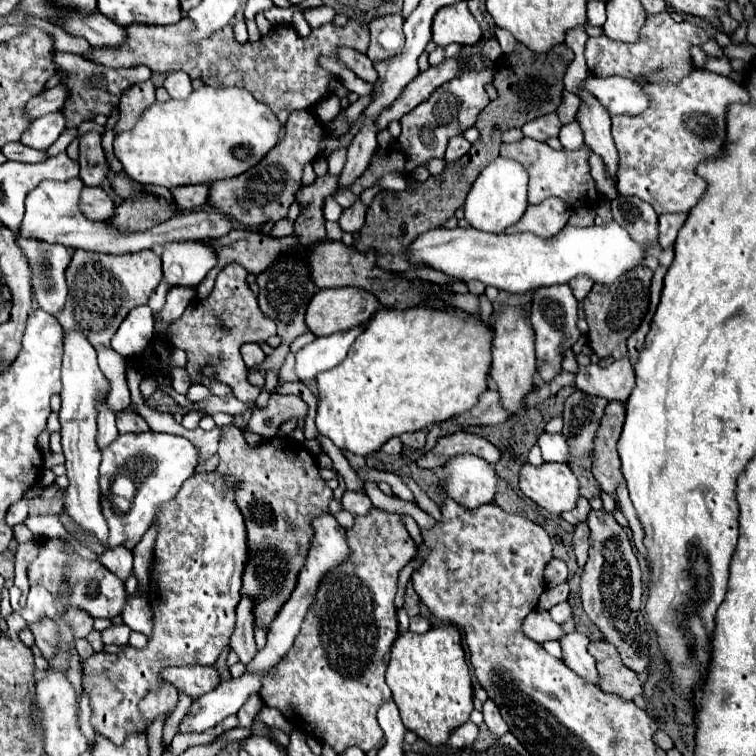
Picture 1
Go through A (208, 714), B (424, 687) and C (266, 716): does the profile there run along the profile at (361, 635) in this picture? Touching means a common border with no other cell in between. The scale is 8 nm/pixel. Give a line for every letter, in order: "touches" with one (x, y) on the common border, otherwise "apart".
A: touches (263, 681)
B: touches (387, 666)
C: touches (282, 714)

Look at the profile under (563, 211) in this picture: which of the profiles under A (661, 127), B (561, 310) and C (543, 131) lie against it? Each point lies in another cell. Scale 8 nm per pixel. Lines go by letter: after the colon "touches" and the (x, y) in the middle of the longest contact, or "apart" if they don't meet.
A: apart
B: apart
C: apart

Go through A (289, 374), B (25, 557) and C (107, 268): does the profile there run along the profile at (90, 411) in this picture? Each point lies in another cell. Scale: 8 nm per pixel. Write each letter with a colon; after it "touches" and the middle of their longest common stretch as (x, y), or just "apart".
A: apart
B: apart
C: touches (81, 332)

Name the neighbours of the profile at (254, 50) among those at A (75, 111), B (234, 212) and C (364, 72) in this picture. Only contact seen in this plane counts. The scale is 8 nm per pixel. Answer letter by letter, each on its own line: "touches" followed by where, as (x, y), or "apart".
A: touches (117, 67)
B: touches (295, 112)
C: touches (350, 48)

